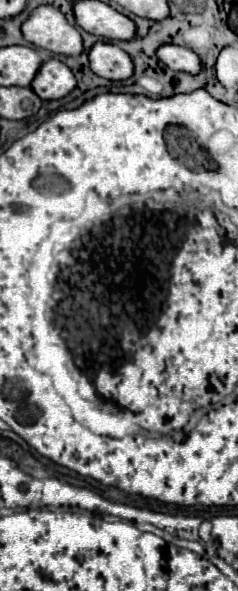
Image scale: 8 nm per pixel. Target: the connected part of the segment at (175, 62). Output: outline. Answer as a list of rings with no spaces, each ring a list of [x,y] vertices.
[[[166,44],[158,50],[158,58],[170,68],[170,70],[178,70],[178,72],[186,72],[190,76],[196,76],[202,72],[202,62],[198,58],[198,54],[194,54],[188,48],[182,46],[172,46]]]

